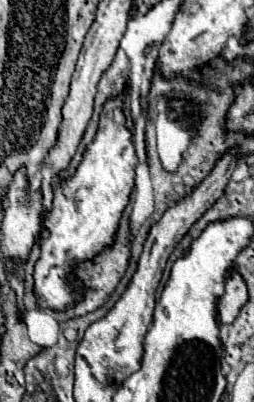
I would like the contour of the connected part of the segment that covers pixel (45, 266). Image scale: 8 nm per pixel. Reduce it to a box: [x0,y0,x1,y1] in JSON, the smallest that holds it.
[34,94,136,310]

